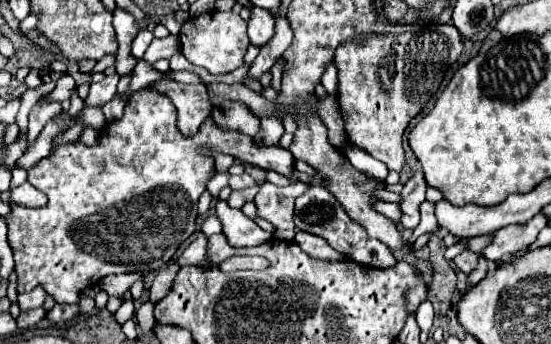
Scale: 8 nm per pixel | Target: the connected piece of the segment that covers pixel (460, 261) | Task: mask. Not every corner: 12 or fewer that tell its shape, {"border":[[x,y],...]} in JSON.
{"border":[[463,251],[453,259],[467,275],[477,267],[477,253]]}

